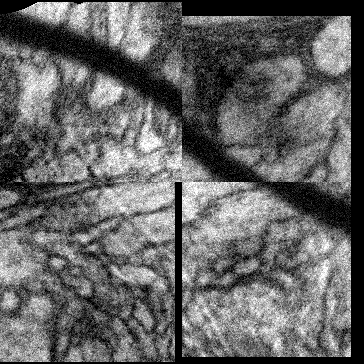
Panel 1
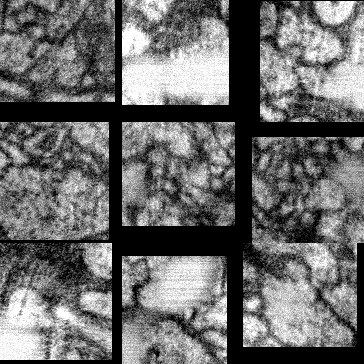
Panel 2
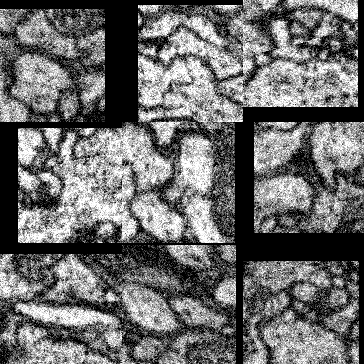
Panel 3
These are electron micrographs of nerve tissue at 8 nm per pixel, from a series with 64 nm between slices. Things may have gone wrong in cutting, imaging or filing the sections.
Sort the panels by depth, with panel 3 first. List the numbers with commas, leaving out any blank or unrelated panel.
3, 2, 1

